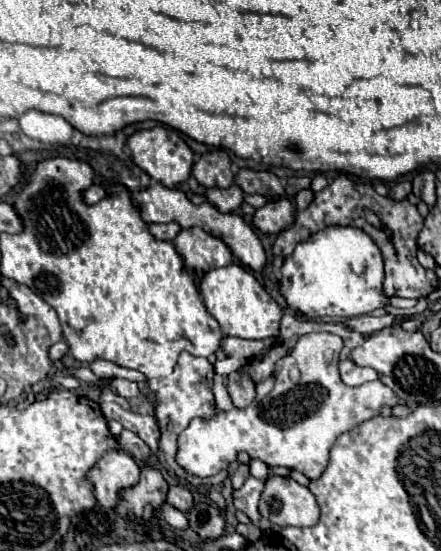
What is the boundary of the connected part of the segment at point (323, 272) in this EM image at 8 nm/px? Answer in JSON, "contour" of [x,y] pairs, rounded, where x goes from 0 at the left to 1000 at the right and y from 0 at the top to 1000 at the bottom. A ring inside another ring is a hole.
{"contour":[[[744,412],[680,441],[639,481],[635,532],[653,557],[676,561],[703,579],[739,572],[803,575],[839,568],[880,554],[880,539],[866,532],[866,459],[853,441],[816,416],[803,412]]]}

